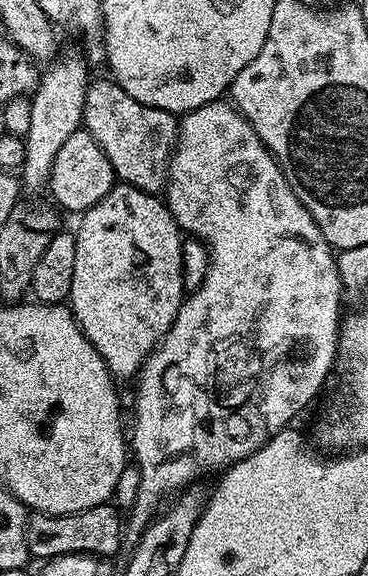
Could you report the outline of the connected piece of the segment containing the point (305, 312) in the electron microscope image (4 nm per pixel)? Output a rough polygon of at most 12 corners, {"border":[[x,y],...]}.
{"border":[[236,105],[184,114],[163,190],[207,279],[141,364],[140,537],[239,460],[213,345],[298,342],[330,380],[337,258]]}

